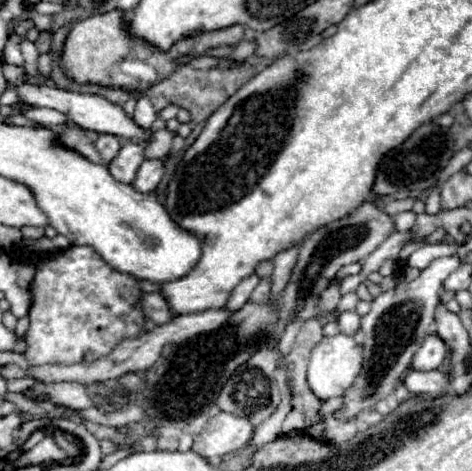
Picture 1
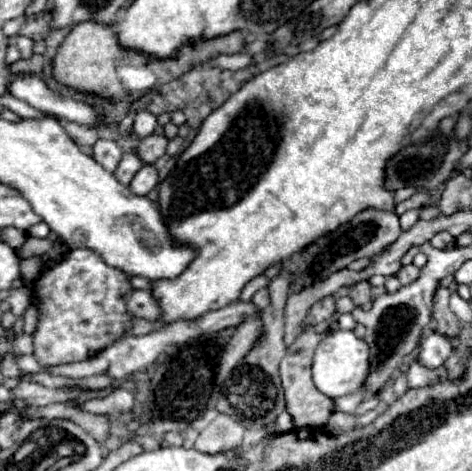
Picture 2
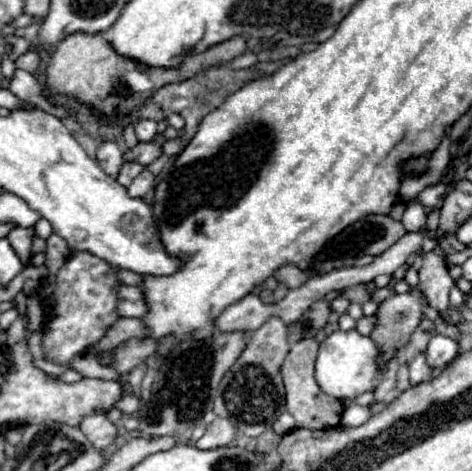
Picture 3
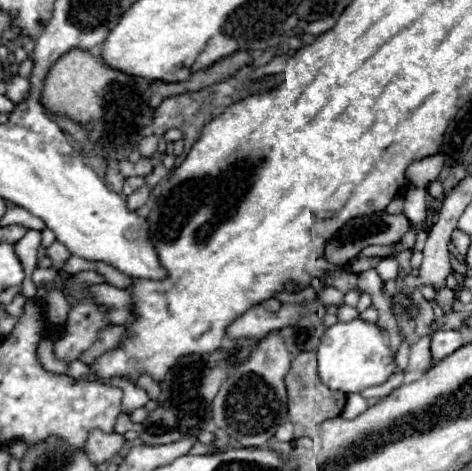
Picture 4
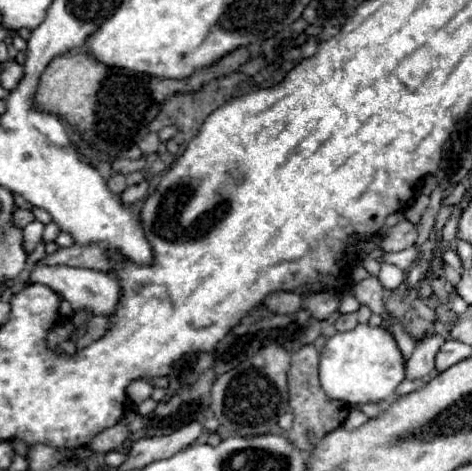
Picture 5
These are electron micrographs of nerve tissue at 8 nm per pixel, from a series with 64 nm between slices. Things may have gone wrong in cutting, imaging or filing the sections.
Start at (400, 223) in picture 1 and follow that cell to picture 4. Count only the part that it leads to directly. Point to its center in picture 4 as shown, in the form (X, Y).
(415, 201)

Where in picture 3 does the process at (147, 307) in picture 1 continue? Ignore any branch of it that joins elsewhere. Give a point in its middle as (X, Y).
(130, 300)

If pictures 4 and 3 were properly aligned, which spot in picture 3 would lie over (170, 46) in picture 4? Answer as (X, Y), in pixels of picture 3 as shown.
(169, 37)

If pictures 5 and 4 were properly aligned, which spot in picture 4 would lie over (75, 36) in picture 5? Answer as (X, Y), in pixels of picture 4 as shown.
(76, 45)

